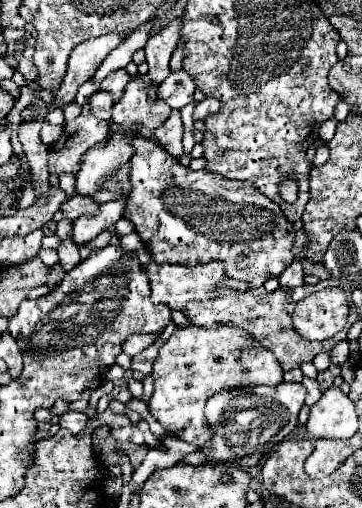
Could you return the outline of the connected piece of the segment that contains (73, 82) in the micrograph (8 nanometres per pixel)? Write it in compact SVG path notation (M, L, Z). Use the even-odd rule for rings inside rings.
M104 34L100 38L78 44L70 54L68 70L66 70L64 82L58 90L58 96L54 98L54 106L62 108L62 106L70 104L76 96L78 86L92 78L98 64L102 64L102 60L110 54L110 50L114 50L114 46L118 46L122 40L124 38L118 34Z

